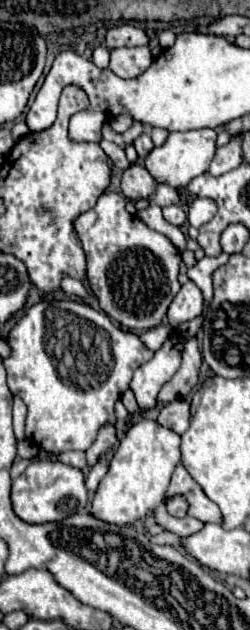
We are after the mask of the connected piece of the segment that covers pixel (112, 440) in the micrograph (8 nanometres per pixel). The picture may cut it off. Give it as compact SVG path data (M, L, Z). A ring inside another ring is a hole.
M110 426L110 428L102 428L102 432L98 434L98 440L96 440L96 442L88 448L88 452L86 452L88 466L92 468L92 466L98 462L100 454L102 454L102 452L106 452L106 450L110 450L116 442L118 442L116 428L114 428L114 426Z

